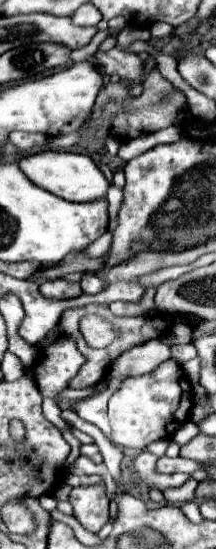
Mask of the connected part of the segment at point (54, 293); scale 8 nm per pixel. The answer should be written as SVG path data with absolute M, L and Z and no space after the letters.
M61 278L61 280L47 280L47 282L41 284L39 290L41 290L41 294L45 294L49 298L73 298L73 296L81 294L79 284L67 282L65 278Z

